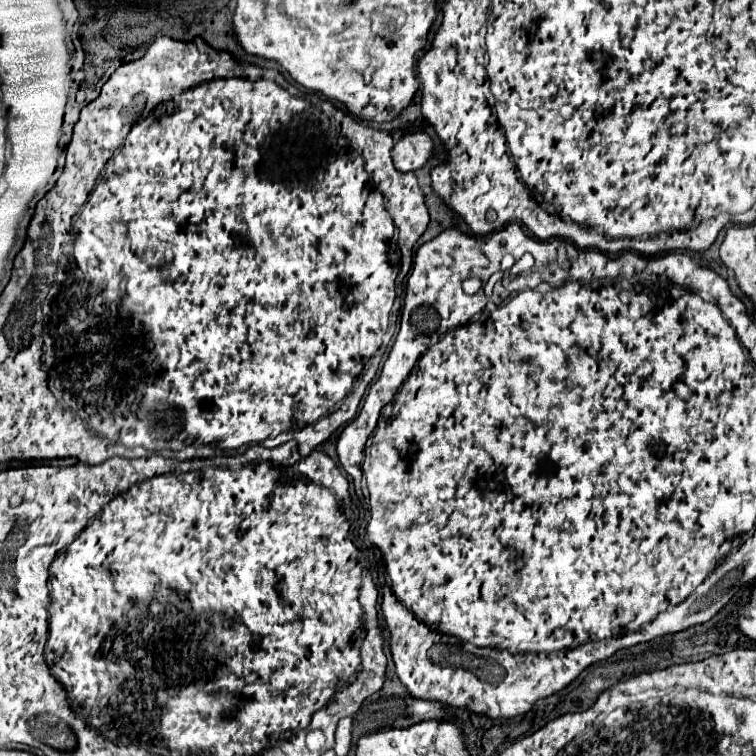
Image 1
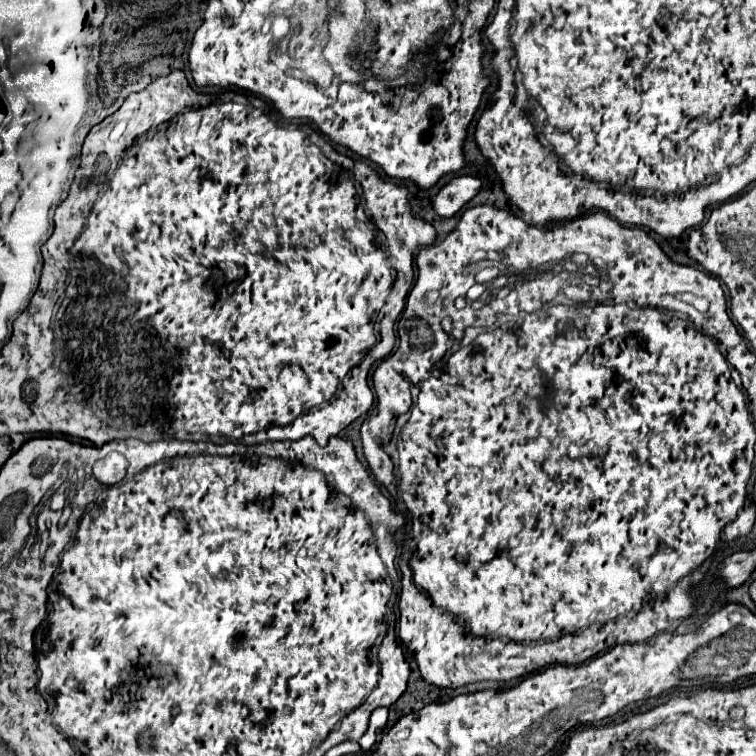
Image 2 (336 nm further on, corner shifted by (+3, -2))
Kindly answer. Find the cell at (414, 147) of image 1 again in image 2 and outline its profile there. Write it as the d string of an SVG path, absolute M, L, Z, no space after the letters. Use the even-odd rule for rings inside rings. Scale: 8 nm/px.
M472 175L454 177L434 197L434 209L436 209L436 213L440 213L444 217L456 215L472 197L476 197L476 193L480 191L480 187L482 187L480 179L476 179Z

